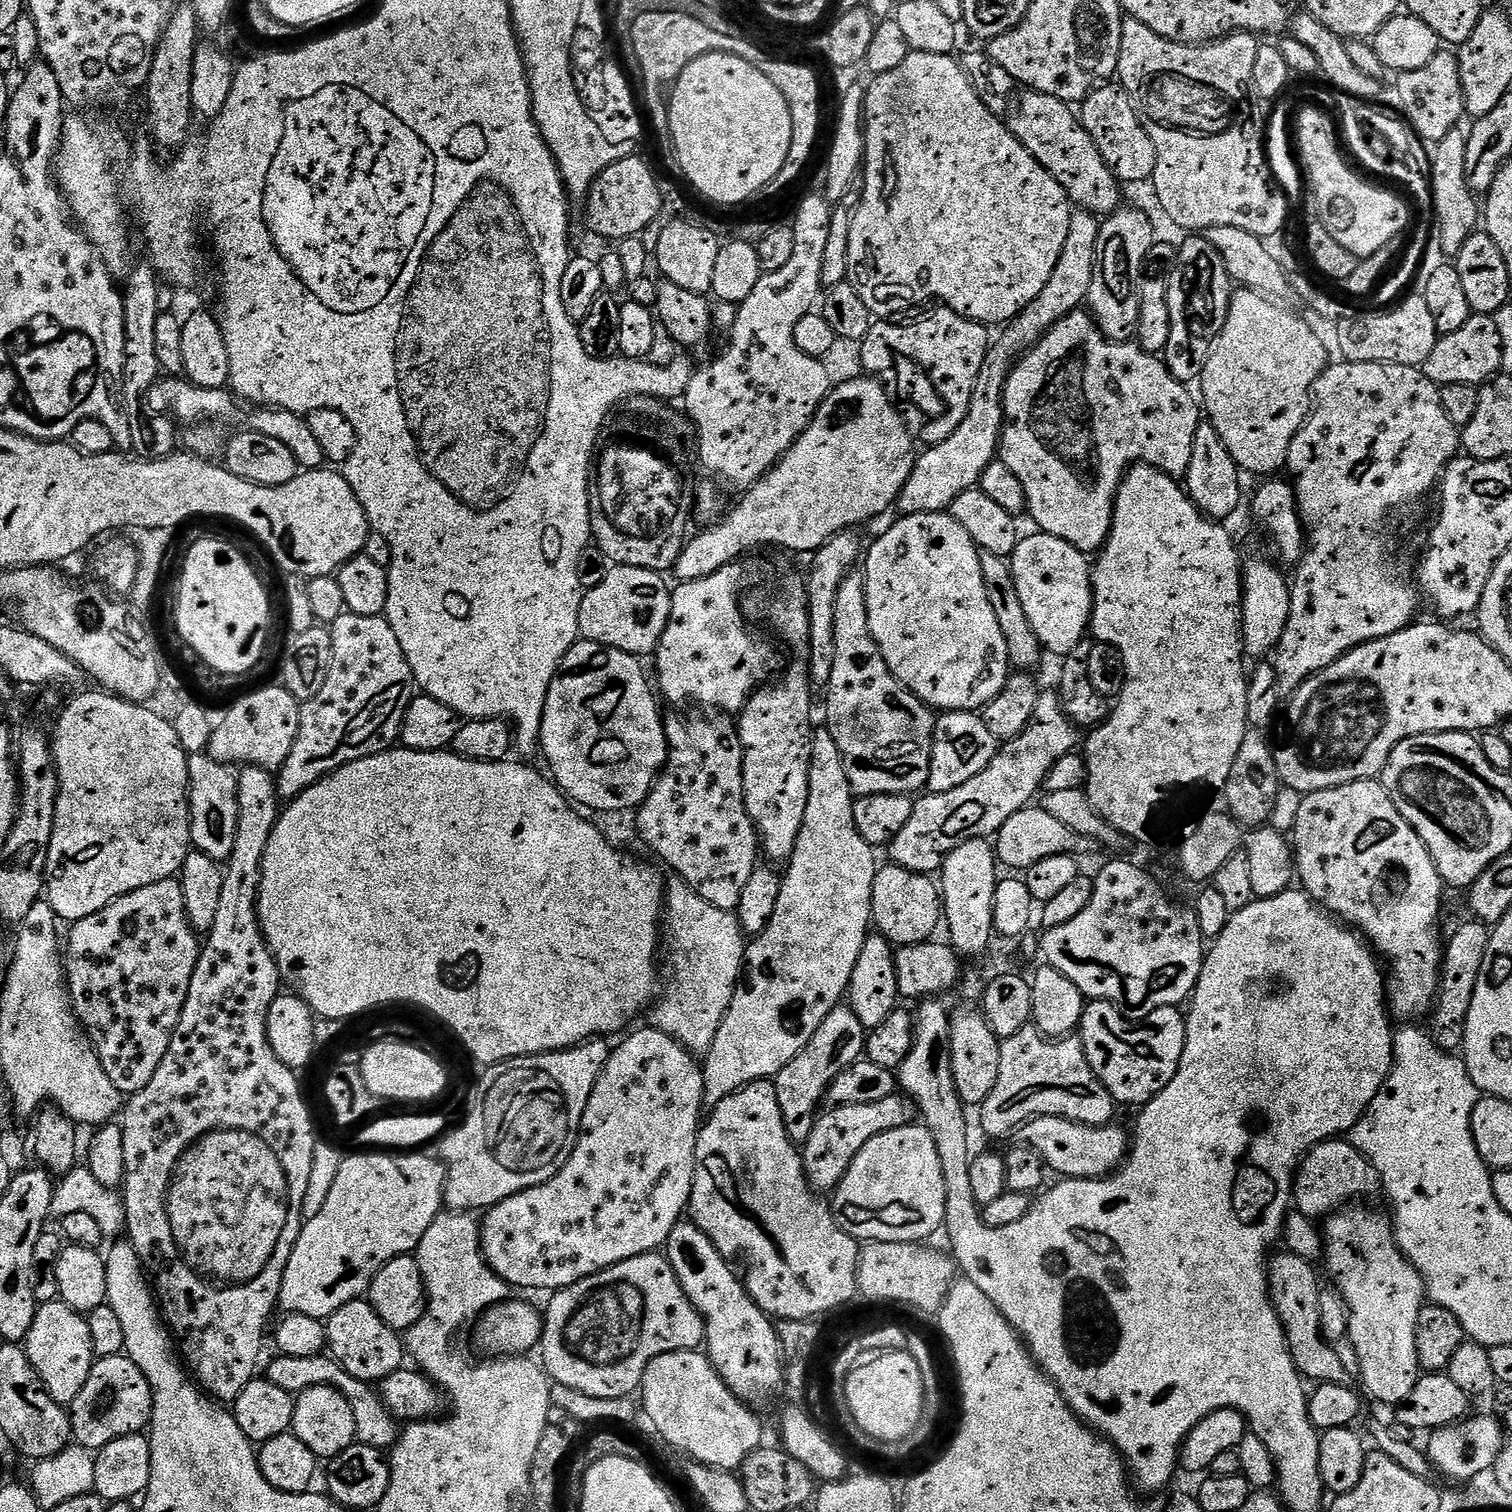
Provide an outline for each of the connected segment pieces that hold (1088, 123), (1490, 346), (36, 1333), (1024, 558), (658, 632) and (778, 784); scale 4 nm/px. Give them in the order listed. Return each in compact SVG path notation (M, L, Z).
M1116 82L1099 85L1079 105L1078 115L1080 125L1086 134L1090 134L1090 138L1094 138L1098 154L1102 154L1106 166L1110 166L1117 180L1125 185L1151 181L1156 165L1154 142L1150 142L1150 134L1146 134L1140 115L1136 113L1136 107L1123 86Z
M1471 316L1454 334L1437 339L1430 358L1422 366L1426 378L1440 388L1446 386L1479 386L1485 384L1502 369L1502 337L1498 334L1495 316Z
M59 1298L39 1305L28 1339L23 1341L22 1347L34 1370L38 1370L46 1390L58 1403L71 1406L82 1386L86 1386L86 1378L90 1378L90 1370L97 1359L87 1319Z
M1025 535L1010 557L1014 586L1018 586L1018 598L1022 598L1026 618L1030 618L1030 626L1034 626L1034 634L1038 634L1041 645L1047 651L1049 648L1057 658L1063 658L1070 655L1074 646L1085 640L1090 632L1093 594L1090 560L1085 553L1070 546L1070 542L1062 542L1062 538L1035 535Z
M625 564L613 566L610 574L606 574L606 578L602 578L602 582L598 582L598 586L584 592L578 610L578 626L581 637L590 642L598 642L602 646L610 646L628 652L631 656L651 657L660 644L672 609L673 589L670 584L668 588L664 579L665 577L661 573L651 572L645 568L635 568Z
M800 658L800 660L794 661L789 666L788 673L786 672L787 668L783 675L779 677L781 680L777 684L769 682L757 688L752 693L752 697L748 699L745 708L738 713L740 745L744 747L744 801L746 802L746 808L756 826L756 834L760 838L763 855L765 857L768 855L772 860L781 860L781 862L791 860L794 854L794 846L798 842L798 834L802 830L802 818L806 818L806 798L810 794L810 754L812 753L812 737L814 735L814 723L812 724L812 691L814 691L814 685L808 670L807 659Z

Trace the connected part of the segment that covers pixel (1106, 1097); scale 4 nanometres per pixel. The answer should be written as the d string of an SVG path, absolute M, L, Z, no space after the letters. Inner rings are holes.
M1035 1026L1018 1030L1000 1042L998 1082L979 1105L980 1124L988 1136L1008 1136L1035 1116L1061 1116L1079 1124L1107 1124L1118 1111L1098 1074L1090 1070L1079 1035L1063 1038L1043 1036Z

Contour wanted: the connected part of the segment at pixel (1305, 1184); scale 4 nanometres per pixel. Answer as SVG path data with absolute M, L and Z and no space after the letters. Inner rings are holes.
M1333 1138L1315 1144L1296 1173L1294 1204L1302 1213L1313 1218L1327 1218L1337 1208L1359 1201L1360 1196L1380 1192L1382 1181L1372 1163L1347 1139Z

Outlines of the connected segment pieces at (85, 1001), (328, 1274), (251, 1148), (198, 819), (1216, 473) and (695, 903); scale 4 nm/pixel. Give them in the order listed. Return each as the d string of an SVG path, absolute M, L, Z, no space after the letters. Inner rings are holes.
M179 879L154 882L154 886L142 886L142 890L134 890L98 910L98 914L90 914L90 918L82 918L71 925L66 936L66 947L63 949L64 970L68 977L68 991L72 993L72 1009L80 1019L80 1024L88 1033L88 1041L92 1049L98 1054L102 1062L102 1070L114 1082L114 1086L121 1094L131 1094L142 1090L142 1086L150 1083L154 1078L158 1066L162 1066L162 1058L166 1058L166 1050L170 1050L170 1038L178 1026L178 1018L182 1018L182 1006L186 1006L186 998L190 994L190 978L194 978L194 970L198 966L198 958L202 947L201 937L193 930L191 922L186 914L186 902L182 896L182 886Z
M364 1150L361 1156L345 1155L338 1166L338 1178L326 1198L326 1206L318 1214L307 1217L300 1237L294 1242L290 1262L282 1274L279 1307L285 1313L306 1314L306 1318L327 1321L346 1302L361 1299L374 1278L394 1258L415 1253L422 1234L430 1230L430 1222L445 1207L444 1183L448 1170L435 1155L385 1154L380 1150Z
M214 1126L194 1136L176 1156L162 1196L162 1212L168 1226L176 1228L174 1248L180 1262L190 1274L210 1290L218 1290L222 1282L238 1278L260 1278L264 1262L282 1242L292 1214L292 1184L284 1162L266 1134L244 1126Z
M207 751L192 752L188 758L188 805L192 819L192 847L214 858L227 862L234 854L234 842L240 829L237 773L231 767L218 762Z
M1201 422L1194 434L1194 450L1190 450L1190 466L1182 477L1183 487L1201 514L1212 520L1228 522L1228 519L1239 510L1240 499L1244 496L1240 476L1242 477L1242 469L1234 462L1230 450L1226 450L1222 434L1214 430L1211 422Z
M679 878L667 881L666 915L662 920L662 928L666 933L666 948L668 944L668 976L666 972L662 995L646 1013L647 1023L662 1034L670 1034L670 1038L677 1040L689 1052L707 1054L710 1046L714 1046L718 1026L722 1026L722 1018L726 1018L726 1010L730 1010L736 985L740 983L744 970L746 933L740 927L740 917L735 912L710 906L710 902L706 902L690 885Z

